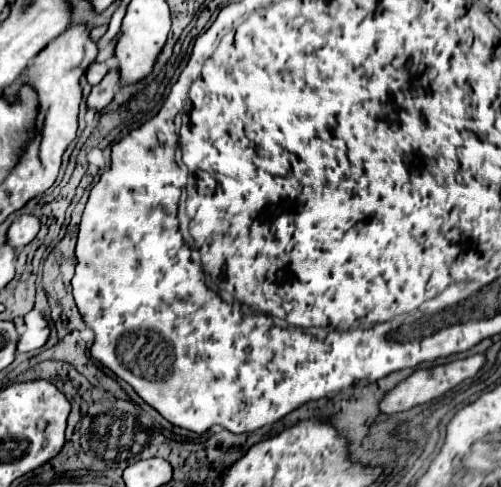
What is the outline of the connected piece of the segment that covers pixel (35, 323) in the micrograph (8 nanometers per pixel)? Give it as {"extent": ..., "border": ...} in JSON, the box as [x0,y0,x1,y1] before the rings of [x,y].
{"extent":[17,310,49,352],"border":[[[31,310],[25,314],[25,332],[19,336],[17,352],[33,352],[39,350],[49,338],[49,326],[41,312]]]}

